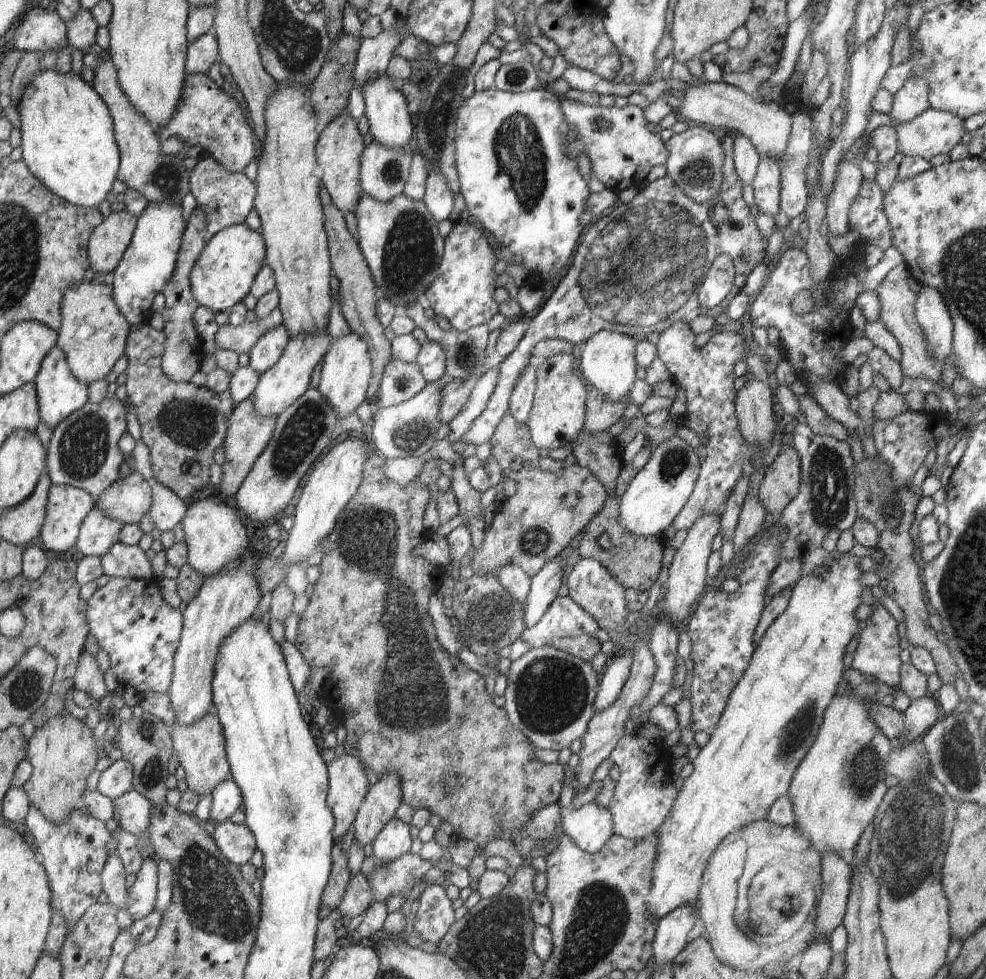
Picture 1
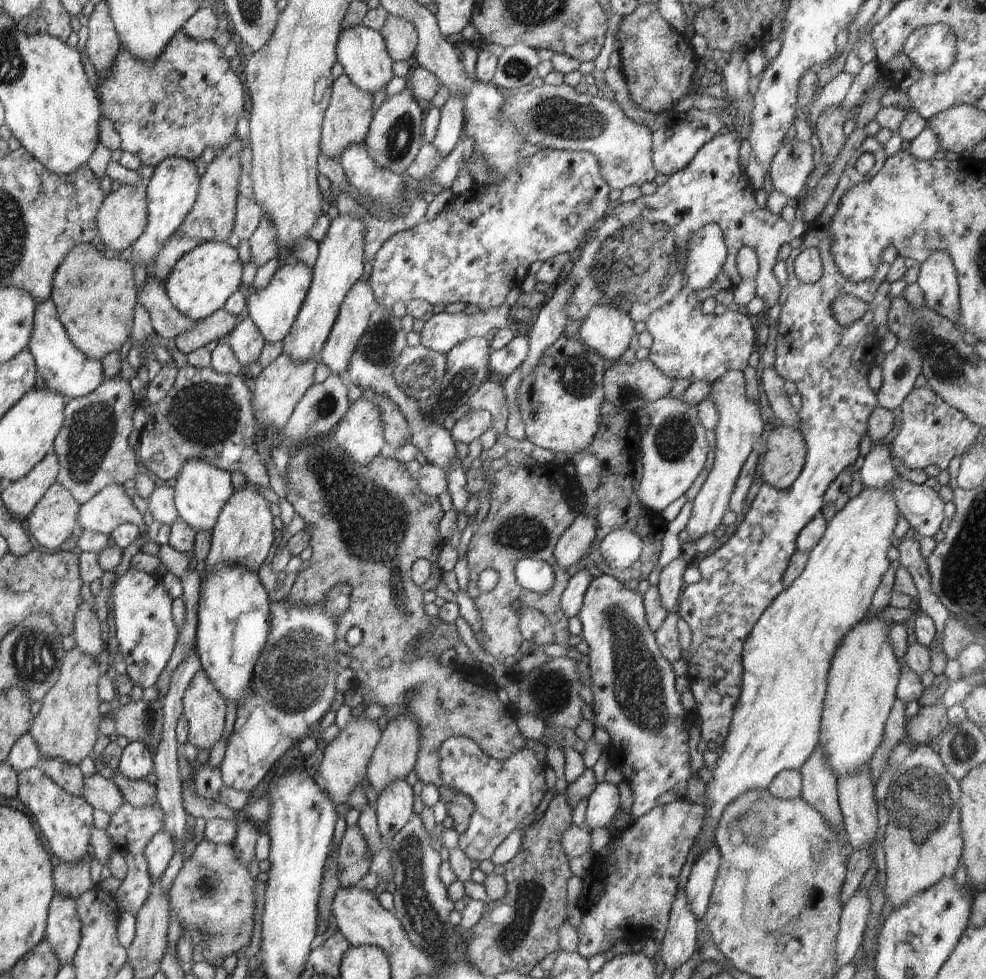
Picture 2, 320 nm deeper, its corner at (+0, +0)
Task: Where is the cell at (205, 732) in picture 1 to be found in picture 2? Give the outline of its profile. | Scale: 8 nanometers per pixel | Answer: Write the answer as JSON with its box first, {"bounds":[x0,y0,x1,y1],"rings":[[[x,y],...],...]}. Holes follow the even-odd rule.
{"bounds":[182,668,225,750],"rings":[[[201,668],[183,696],[182,715],[188,721],[189,728],[187,742],[197,748],[211,750],[223,736],[225,714],[225,698]]]}

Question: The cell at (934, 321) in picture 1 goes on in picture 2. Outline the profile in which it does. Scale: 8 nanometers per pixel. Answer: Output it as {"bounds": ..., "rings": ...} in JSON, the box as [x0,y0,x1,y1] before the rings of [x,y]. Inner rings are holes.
{"bounds":[917,252,960,323],"rings":[[[932,252],[921,263],[917,282],[925,294],[926,308],[953,323],[960,322],[959,282],[954,263],[948,253]]]}

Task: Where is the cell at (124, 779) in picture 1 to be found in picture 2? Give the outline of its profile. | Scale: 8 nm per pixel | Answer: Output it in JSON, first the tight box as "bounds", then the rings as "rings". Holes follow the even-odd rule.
{"bounds":[118,742,153,780],"rings":[[[131,742],[123,748],[118,770],[126,778],[140,780],[153,771],[153,752],[143,742]]]}

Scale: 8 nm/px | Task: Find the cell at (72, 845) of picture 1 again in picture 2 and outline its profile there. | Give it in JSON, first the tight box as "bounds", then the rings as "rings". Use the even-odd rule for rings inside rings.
{"bounds":[17,766,94,863],"rings":[[[38,766],[17,773],[18,794],[17,797],[33,812],[42,832],[49,840],[49,846],[55,856],[64,863],[75,863],[91,856],[89,836],[94,829],[93,806],[82,796],[74,796],[60,788],[47,774],[44,774]]]}

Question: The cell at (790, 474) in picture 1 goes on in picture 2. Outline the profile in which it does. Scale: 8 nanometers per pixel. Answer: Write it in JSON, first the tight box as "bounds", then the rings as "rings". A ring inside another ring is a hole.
{"bounds":[762,424,807,489],"rings":[[[783,424],[773,429],[764,443],[764,461],[762,462],[764,483],[771,484],[775,489],[791,487],[805,467],[807,453],[807,444],[799,429]]]}

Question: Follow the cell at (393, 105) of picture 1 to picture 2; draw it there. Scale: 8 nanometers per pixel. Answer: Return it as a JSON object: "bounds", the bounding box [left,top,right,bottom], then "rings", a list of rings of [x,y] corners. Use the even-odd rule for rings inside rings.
{"bounds":[337,24,394,97],"rings":[[[362,24],[341,29],[337,40],[337,61],[342,64],[346,76],[361,91],[369,92],[373,97],[394,77],[392,73],[393,60],[388,54],[383,36]]]}

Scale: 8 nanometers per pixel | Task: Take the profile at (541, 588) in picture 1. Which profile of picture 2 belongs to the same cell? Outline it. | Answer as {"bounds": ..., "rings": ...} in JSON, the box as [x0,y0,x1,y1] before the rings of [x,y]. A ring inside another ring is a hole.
{"bounds":[554,512,596,569],"rings":[[[584,512],[577,515],[574,522],[560,535],[554,549],[558,564],[567,569],[575,565],[589,552],[596,538],[596,520]]]}

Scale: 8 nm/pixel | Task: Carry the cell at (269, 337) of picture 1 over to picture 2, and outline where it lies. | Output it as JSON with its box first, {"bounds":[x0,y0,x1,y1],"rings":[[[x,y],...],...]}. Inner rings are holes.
{"bounds":[246,261,313,343],"rings":[[[296,261],[294,264],[282,263],[279,264],[275,275],[269,280],[268,286],[263,289],[255,289],[252,286],[254,293],[250,294],[246,300],[248,316],[266,343],[281,341],[290,332],[312,284],[312,275],[313,269],[302,261]]]}

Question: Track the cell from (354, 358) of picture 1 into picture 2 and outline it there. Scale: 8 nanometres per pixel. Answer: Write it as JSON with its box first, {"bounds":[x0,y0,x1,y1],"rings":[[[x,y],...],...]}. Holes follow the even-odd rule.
{"bounds":[319,279,375,380],"rings":[[[358,279],[346,293],[327,341],[324,343],[323,349],[319,352],[320,361],[328,366],[331,373],[340,375],[344,380],[346,380],[351,354],[355,351],[359,338],[365,333],[375,306],[375,296],[369,281]]]}

